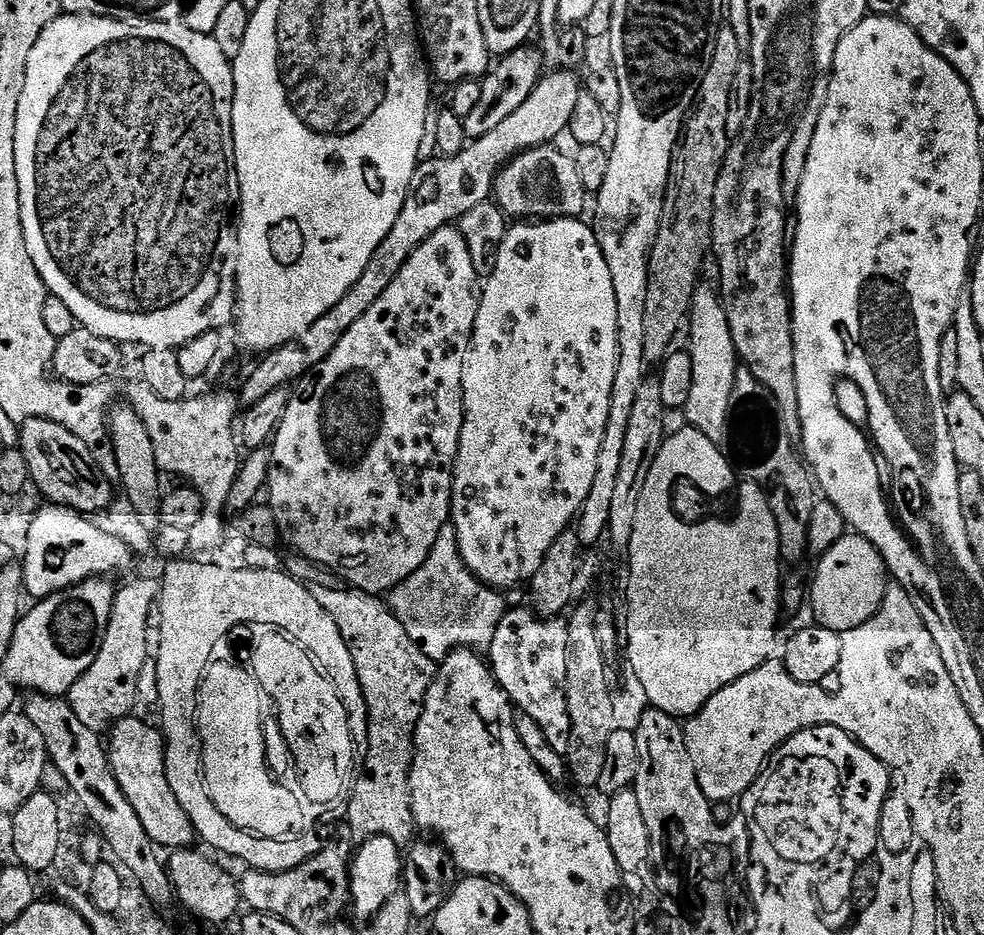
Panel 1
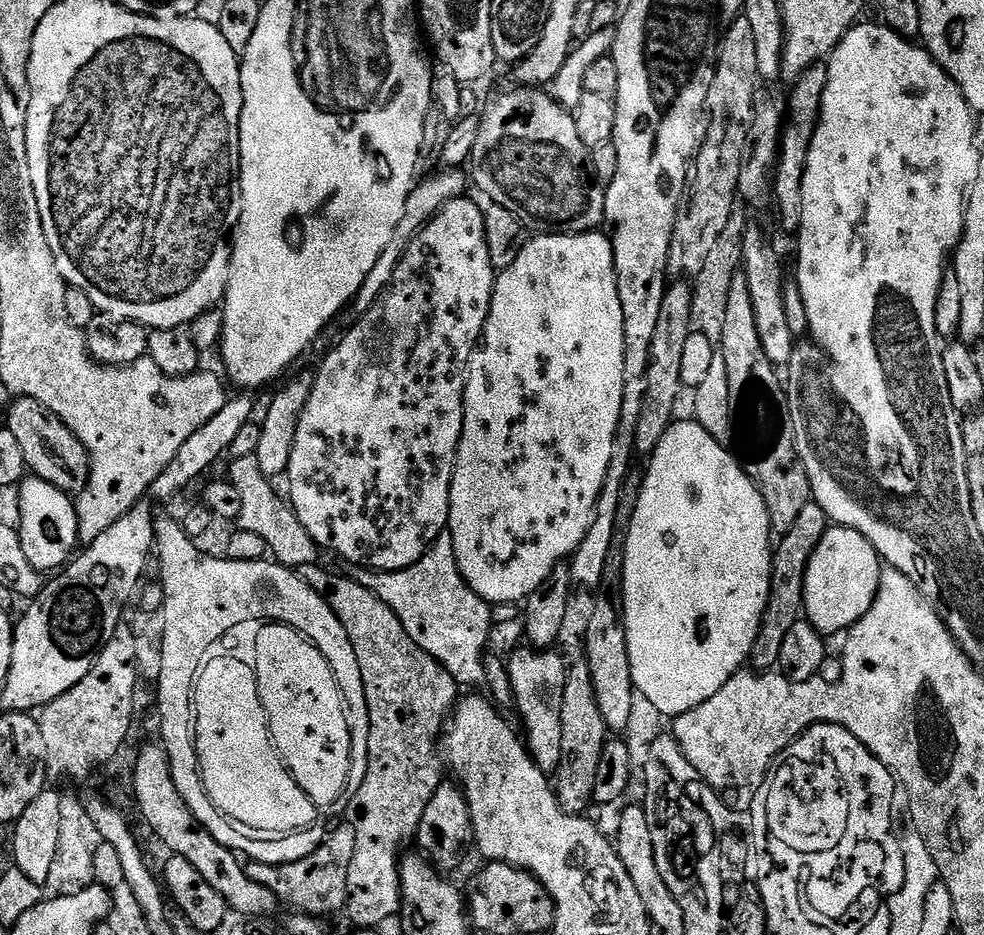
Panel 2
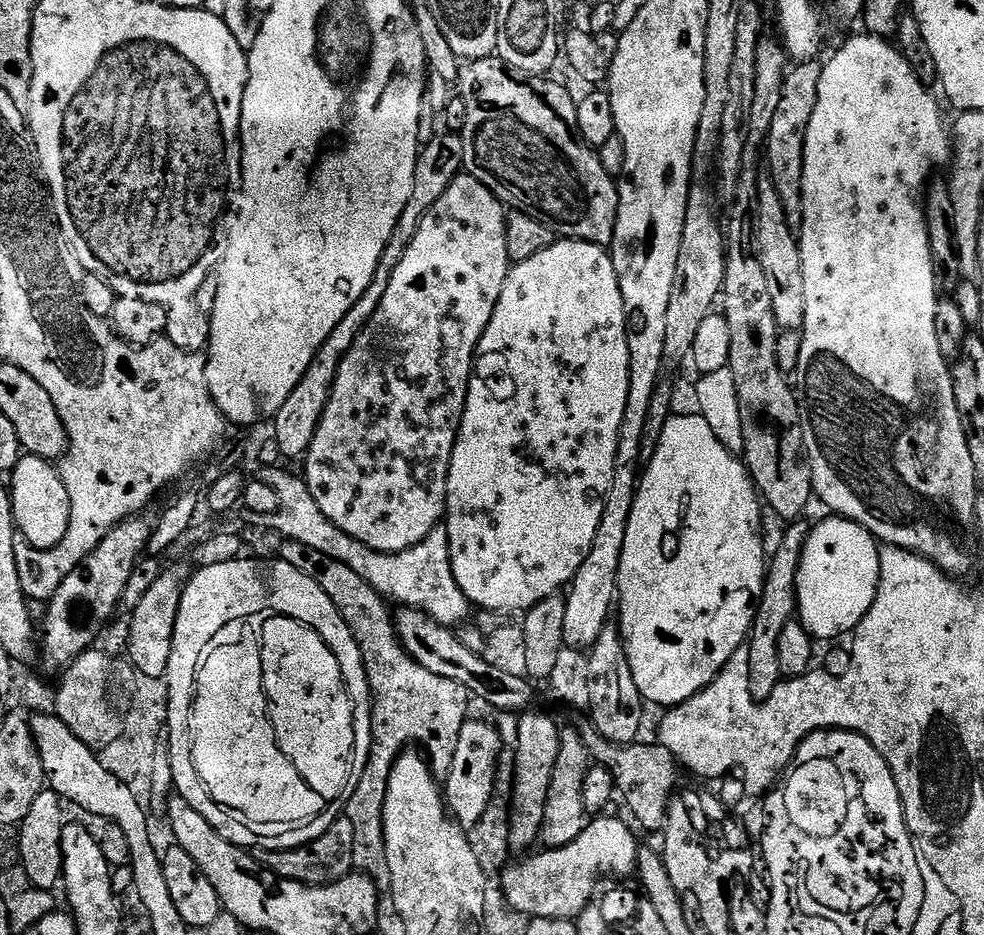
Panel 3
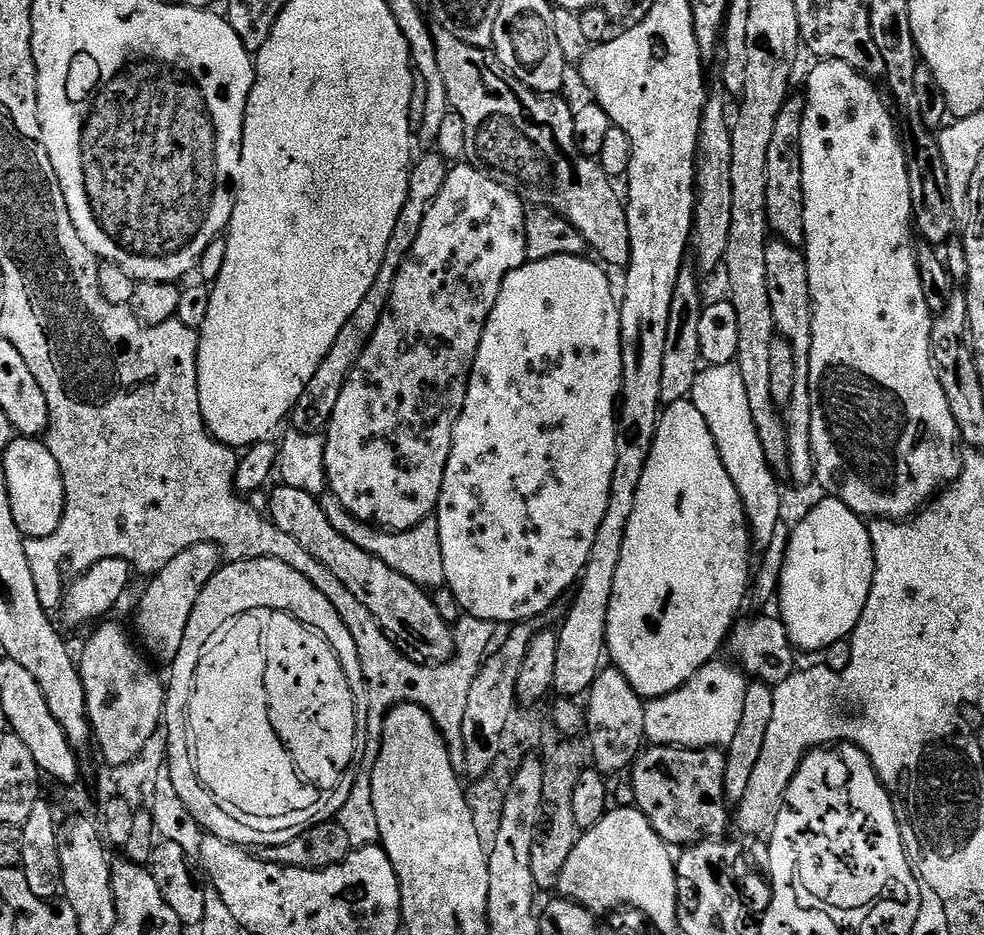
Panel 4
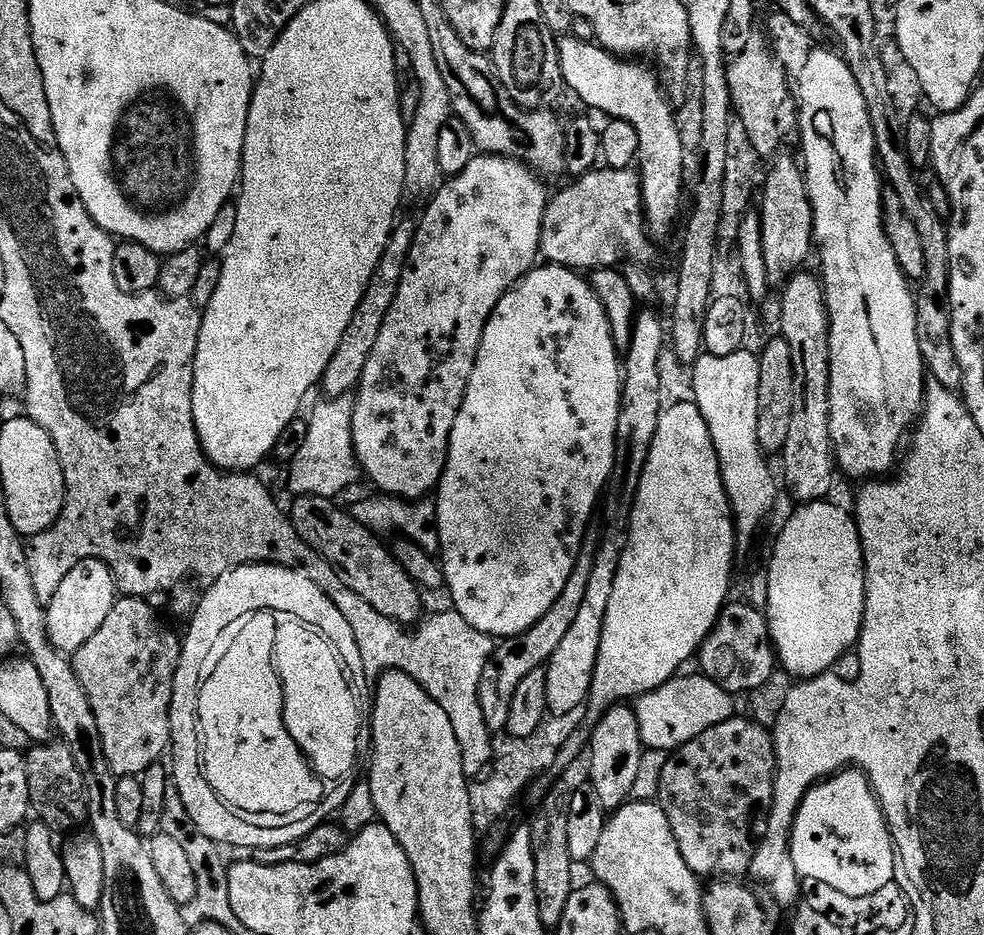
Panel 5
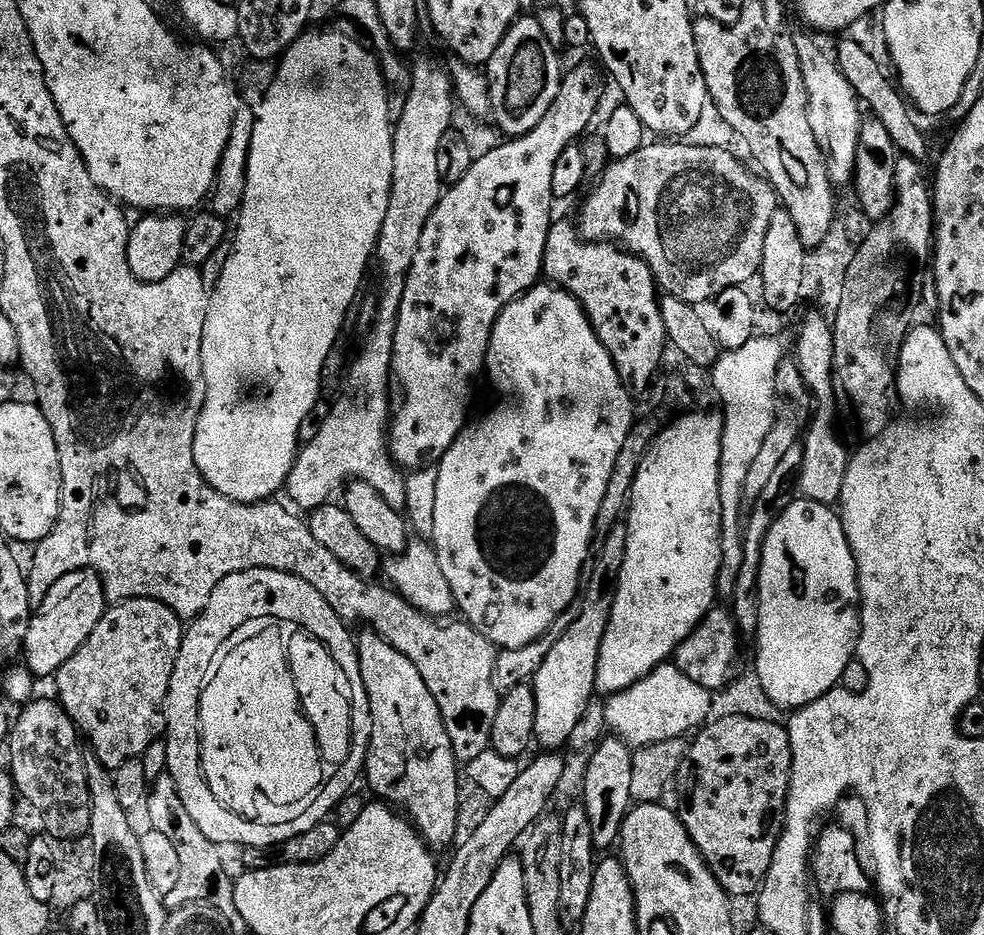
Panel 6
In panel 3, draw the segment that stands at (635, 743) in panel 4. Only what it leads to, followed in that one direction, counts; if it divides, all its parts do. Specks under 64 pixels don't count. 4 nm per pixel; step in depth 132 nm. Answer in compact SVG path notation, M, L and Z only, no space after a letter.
M615 623L605 624L602 634L598 634L596 643L587 653L589 660L590 698L586 709L590 722L611 744L626 745L633 743L644 724L646 701L641 696L626 658L624 639L620 637L619 627Z

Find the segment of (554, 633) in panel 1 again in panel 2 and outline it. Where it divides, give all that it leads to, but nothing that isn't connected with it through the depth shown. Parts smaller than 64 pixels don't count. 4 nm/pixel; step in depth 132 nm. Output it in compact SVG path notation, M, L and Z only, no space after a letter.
M521 646L506 660L516 699L515 711L520 712L524 719L523 735L528 753L546 774L555 773L556 767L562 762L562 690L566 686L568 673L563 658L556 650Z

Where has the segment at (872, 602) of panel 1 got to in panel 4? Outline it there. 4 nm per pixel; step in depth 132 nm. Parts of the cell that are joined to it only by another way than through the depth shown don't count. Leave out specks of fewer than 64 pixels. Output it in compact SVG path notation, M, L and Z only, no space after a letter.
M823 498L800 520L784 552L784 569L780 572L780 612L792 647L804 652L823 653L839 640L848 640L862 618L866 598L870 598L876 569L876 555L870 542L868 524L850 506L835 498Z

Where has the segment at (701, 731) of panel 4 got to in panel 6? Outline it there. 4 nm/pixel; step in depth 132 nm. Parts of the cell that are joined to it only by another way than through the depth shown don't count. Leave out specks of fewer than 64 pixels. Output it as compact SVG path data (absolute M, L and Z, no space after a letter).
M672 662L660 664L634 686L607 697L605 704L608 705L604 708L604 720L612 731L609 733L637 749L667 739L687 737L709 723L714 712L713 693L686 678Z

